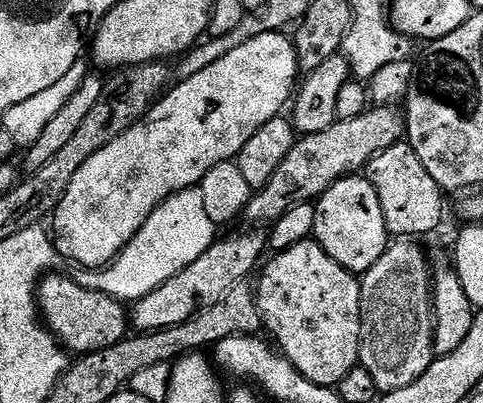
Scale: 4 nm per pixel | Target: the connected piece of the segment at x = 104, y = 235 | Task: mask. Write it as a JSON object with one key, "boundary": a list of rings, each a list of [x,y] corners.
{"boundary":[[[275,32],[255,36],[252,40],[247,40],[246,44],[242,44],[240,48],[234,48],[234,52],[226,52],[226,56],[222,56],[222,60],[218,60],[214,64],[210,64],[210,68],[206,68],[203,72],[198,72],[198,76],[190,76],[190,80],[185,82],[176,82],[151,107],[147,115],[140,121],[133,124],[128,130],[122,132],[116,139],[110,140],[104,148],[98,152],[94,152],[92,156],[74,173],[73,179],[70,180],[69,187],[66,188],[65,194],[57,204],[54,213],[51,215],[50,225],[51,233],[54,235],[54,245],[56,253],[61,259],[69,258],[75,265],[80,268],[103,268],[109,262],[124,251],[124,246],[130,244],[130,240],[140,231],[142,224],[146,224],[146,220],[150,220],[150,216],[155,212],[157,206],[161,206],[166,199],[174,196],[178,192],[189,188],[199,187],[200,181],[206,176],[206,172],[210,172],[210,168],[214,168],[223,162],[231,162],[246,144],[246,140],[250,140],[250,136],[254,136],[254,132],[258,132],[258,128],[262,128],[262,124],[266,124],[270,119],[277,117],[281,113],[280,110],[289,105],[290,99],[293,97],[294,91],[298,86],[298,71],[300,65],[296,59],[296,43],[291,37],[288,38],[287,33]]]}

